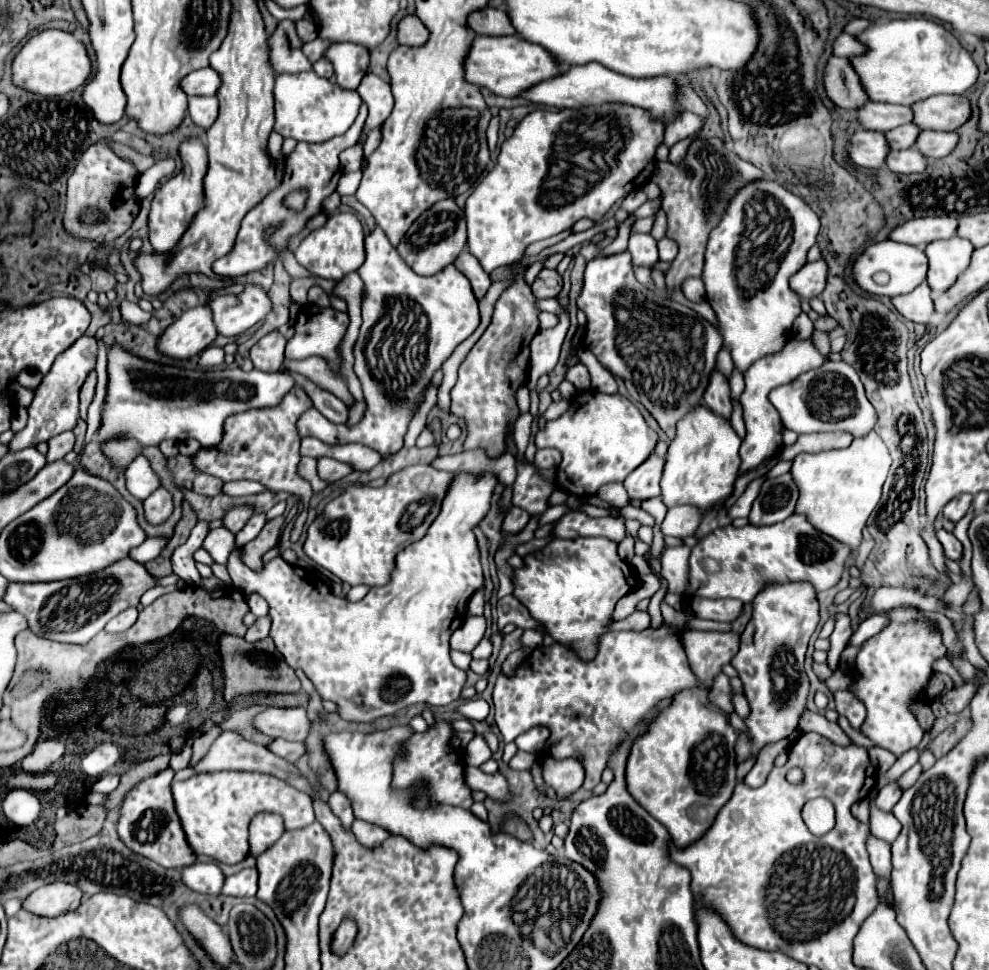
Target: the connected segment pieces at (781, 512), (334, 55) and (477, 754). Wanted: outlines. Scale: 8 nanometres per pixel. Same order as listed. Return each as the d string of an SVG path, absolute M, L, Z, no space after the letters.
M790 473L780 475L776 479L768 479L764 481L762 491L754 501L748 519L752 525L758 527L780 523L794 513L796 499L798 499L798 489L794 487Z
M334 43L334 45L330 45L330 47L326 49L326 53L324 53L324 59L330 59L330 61L332 61L334 73L336 73L336 81L338 81L338 85L340 85L342 89L356 89L356 87L360 85L362 77L366 75L366 71L368 71L368 61L370 61L368 51L366 51L364 47L354 45L354 43Z
M476 735L468 745L466 745L466 763L468 765L482 765L484 761L488 761L492 757L492 751L486 743L484 737Z

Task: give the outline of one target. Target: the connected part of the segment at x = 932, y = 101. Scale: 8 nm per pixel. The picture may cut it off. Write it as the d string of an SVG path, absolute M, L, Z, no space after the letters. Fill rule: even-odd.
M934 95L922 103L916 103L912 109L914 123L922 129L936 131L956 131L972 115L966 95Z

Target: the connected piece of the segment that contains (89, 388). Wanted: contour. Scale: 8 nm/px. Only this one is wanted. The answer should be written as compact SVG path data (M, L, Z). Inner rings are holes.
M92 371L86 379L86 383L82 385L80 389L80 417L86 419L86 411L88 411L88 405L92 403L94 399L94 389L96 389L96 373Z

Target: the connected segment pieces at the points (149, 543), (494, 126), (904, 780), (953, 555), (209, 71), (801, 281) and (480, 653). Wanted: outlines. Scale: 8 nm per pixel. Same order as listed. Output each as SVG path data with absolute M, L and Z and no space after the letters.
M146 539L146 543L142 543L138 549L134 547L130 551L130 557L136 559L138 563L146 563L146 561L156 559L164 547L166 547L164 539Z
M492 117L490 125L486 130L487 143L490 151L496 149L496 143L498 143L498 117Z
M916 763L914 767L910 767L900 779L898 779L898 785L902 787L902 789L908 789L908 787L912 787L914 785L914 781L920 777L920 773L922 773L922 767L920 767L920 763Z
M940 529L936 535L938 535L938 541L944 547L944 555L952 561L960 561L962 559L962 543L952 533L948 533L944 529Z
M212 67L192 71L190 75L186 75L186 79L182 79L182 89L188 95L216 95L220 85L222 79Z
M820 259L814 263L806 263L796 275L792 275L790 283L794 291L798 291L798 295L802 295L804 299L812 299L826 289L826 279L828 279L828 265L824 259Z
M482 639L476 647L474 647L474 651L472 651L472 657L474 659L488 659L492 655L492 643L490 643L490 639Z

